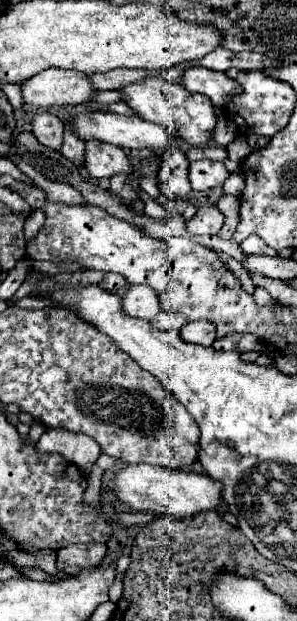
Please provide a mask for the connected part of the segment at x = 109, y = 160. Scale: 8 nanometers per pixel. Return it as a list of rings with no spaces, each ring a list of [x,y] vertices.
[[[98,140],[86,142],[84,164],[86,164],[88,174],[94,178],[110,178],[118,172],[130,172],[132,170],[130,160],[120,146],[98,142]]]

